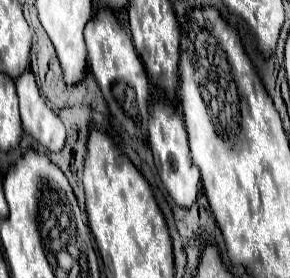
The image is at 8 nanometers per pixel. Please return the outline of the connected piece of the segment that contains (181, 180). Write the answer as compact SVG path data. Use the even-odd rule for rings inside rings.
M163 99L151 103L149 107L151 111L151 119L149 119L149 147L153 151L155 157L155 165L159 171L159 177L165 185L165 189L169 191L171 199L179 205L179 207L191 207L201 191L201 179L199 179L199 169L197 165L193 165L191 161L191 151L187 145L187 131L183 125L183 117L169 107Z

